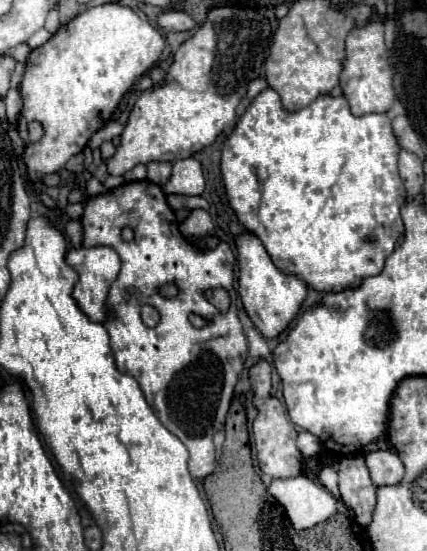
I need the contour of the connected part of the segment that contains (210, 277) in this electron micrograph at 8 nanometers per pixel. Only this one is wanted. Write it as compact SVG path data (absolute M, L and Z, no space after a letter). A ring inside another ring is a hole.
M132 181L102 195L92 195L82 215L82 227L86 247L110 245L122 259L122 271L106 299L108 317L104 321L116 365L138 381L147 403L156 409L164 427L188 447L190 475L204 479L218 463L224 419L232 403L234 385L244 369L248 343L244 341L236 303L232 303L228 313L220 313L202 297L202 291L224 287L230 291L231 299L236 300L232 288L236 257L228 243L220 243L220 253L196 253L178 231L164 191L150 181ZM124 227L134 231L134 241L122 241ZM166 283L178 287L174 299L160 295L158 289ZM142 305L152 305L160 311L160 323L154 329L142 323ZM192 313L204 317L208 325L194 327L190 323Z

